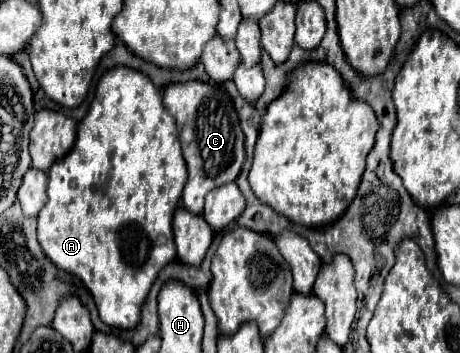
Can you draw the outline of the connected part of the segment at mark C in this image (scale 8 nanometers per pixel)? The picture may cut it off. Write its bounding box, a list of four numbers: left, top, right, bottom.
[164,82,244,214]

